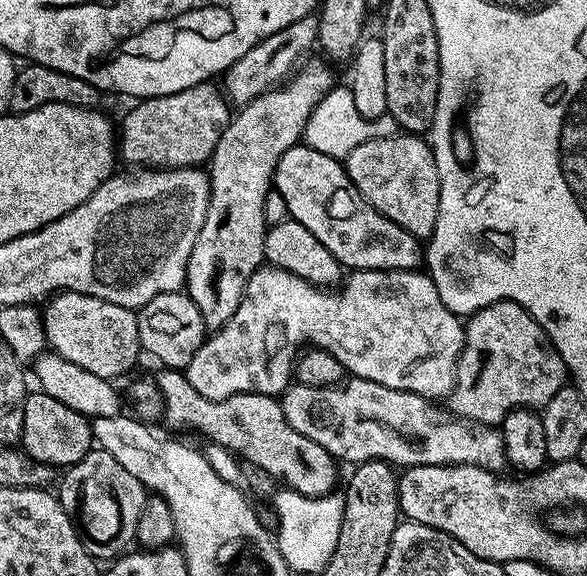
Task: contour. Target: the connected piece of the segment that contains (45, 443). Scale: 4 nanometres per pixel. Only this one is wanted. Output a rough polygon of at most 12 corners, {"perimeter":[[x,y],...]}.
{"perimeter":[[49,393],[24,400],[24,452],[57,467],[94,448],[92,422]]}

